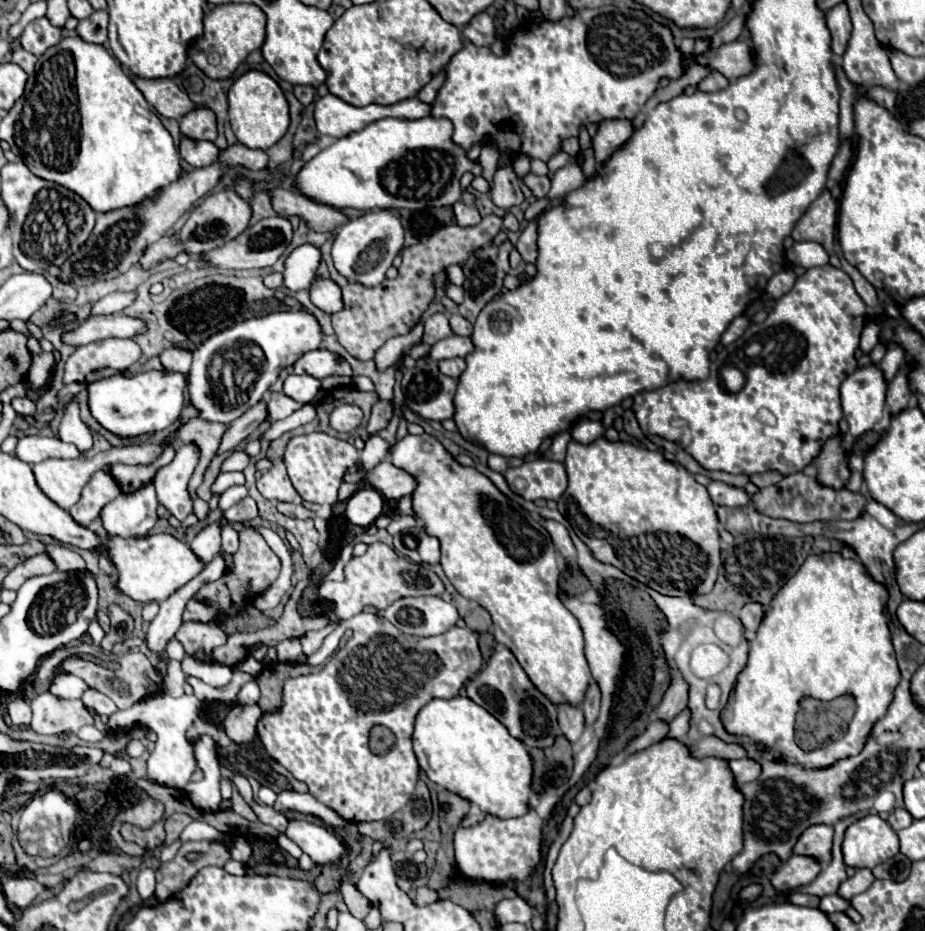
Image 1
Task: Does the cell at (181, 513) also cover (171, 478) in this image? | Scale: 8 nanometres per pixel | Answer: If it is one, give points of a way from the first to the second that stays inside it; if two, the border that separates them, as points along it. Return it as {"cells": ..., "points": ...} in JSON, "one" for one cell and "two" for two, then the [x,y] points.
{"cells":"one","points":[[178,514]]}

